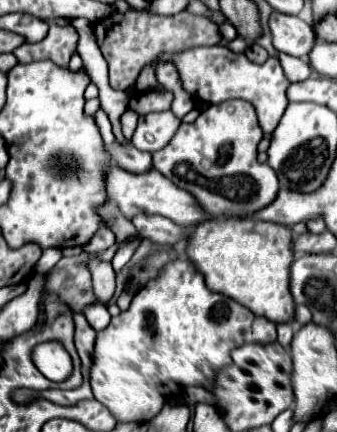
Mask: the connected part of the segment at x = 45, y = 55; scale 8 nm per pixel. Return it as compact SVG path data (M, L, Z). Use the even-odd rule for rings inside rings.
M51 25L49 33L43 41L31 43L31 45L25 43L25 45L17 47L17 59L19 59L19 63L51 59L59 66L67 66L75 47L77 47L77 33L71 25L67 25L67 27Z

